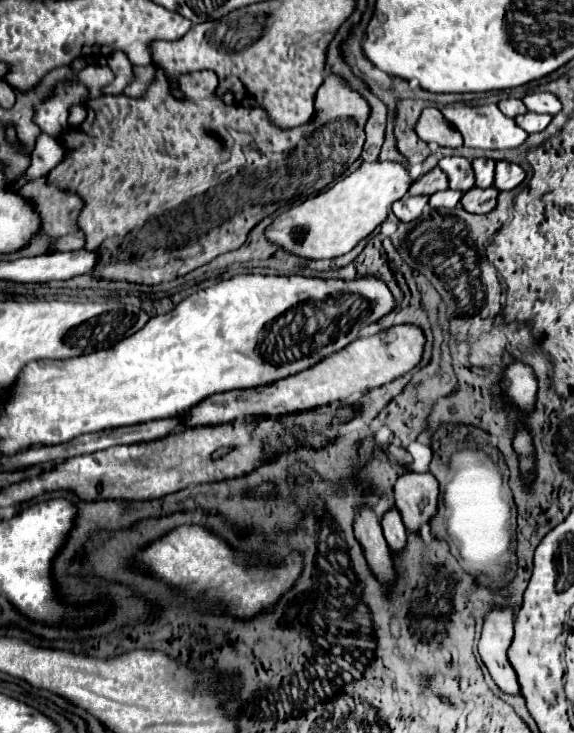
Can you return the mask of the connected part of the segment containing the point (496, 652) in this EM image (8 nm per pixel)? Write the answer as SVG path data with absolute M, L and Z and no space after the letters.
M492 610L486 614L478 652L486 664L492 680L504 694L518 696L520 684L514 668L508 660L508 648L512 644L512 610Z

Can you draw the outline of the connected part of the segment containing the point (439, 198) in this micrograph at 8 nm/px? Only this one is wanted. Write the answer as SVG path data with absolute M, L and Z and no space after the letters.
M444 190L444 192L436 192L430 196L430 206L440 210L440 208L448 208L448 210L454 210L458 204L460 204L460 196L462 192L456 192L456 190Z

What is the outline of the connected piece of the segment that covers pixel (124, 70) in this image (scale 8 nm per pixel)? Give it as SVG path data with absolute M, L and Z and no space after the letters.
M114 52L110 58L108 58L108 66L114 70L116 74L116 80L110 84L110 90L112 92L122 92L126 82L130 80L132 76L132 64L128 62L126 54L124 52Z

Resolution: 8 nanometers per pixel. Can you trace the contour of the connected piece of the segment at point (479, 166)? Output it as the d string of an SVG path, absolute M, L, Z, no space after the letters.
M476 158L476 160L472 160L472 168L474 168L474 172L476 172L476 186L478 186L478 188L492 188L492 186L494 186L496 160Z

